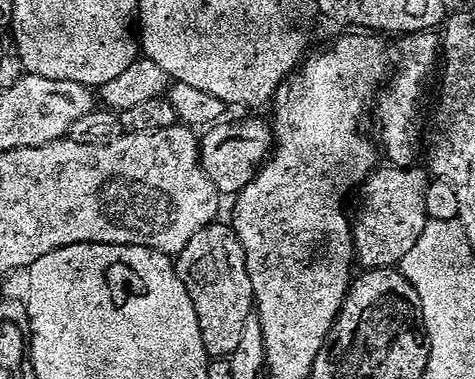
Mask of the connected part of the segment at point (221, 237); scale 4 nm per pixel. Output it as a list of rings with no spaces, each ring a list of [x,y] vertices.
[[[213,223],[194,231],[190,235],[190,243],[175,254],[174,264],[178,279],[182,279],[182,287],[186,287],[186,295],[190,295],[190,303],[194,303],[194,315],[198,315],[198,331],[202,331],[202,347],[208,352],[209,358],[224,359],[238,347],[238,338],[242,336],[242,323],[253,312],[252,284],[246,271],[242,243],[238,243],[231,224]]]

